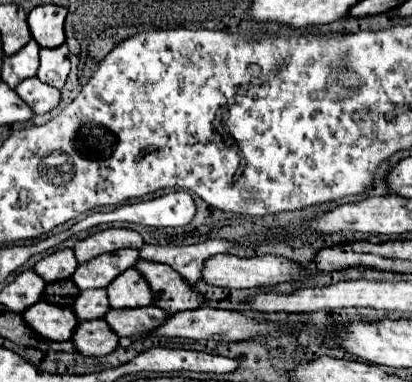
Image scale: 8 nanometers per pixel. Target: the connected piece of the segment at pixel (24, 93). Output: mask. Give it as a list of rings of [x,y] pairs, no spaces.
[[[38,77],[24,79],[16,87],[16,93],[28,103],[28,107],[36,115],[46,115],[60,103],[60,91],[50,87],[50,85],[46,85],[46,83],[40,83]]]

